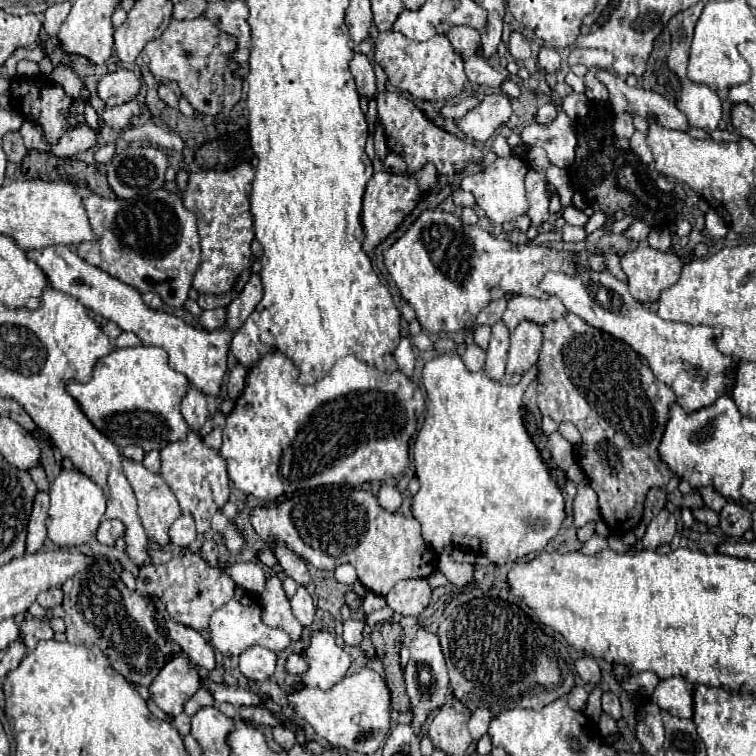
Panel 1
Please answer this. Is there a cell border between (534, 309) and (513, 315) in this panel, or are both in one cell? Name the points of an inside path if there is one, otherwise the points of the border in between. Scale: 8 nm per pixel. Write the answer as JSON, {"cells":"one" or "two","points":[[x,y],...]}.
{"cells":"one","points":[[524,309]]}

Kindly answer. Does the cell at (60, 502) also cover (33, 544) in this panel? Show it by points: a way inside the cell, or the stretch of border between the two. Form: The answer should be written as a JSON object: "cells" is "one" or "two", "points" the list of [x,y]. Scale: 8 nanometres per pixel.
{"cells":"two","points":[[47,542],[48,534],[45,522],[48,516],[50,506],[50,496],[48,492]]}

